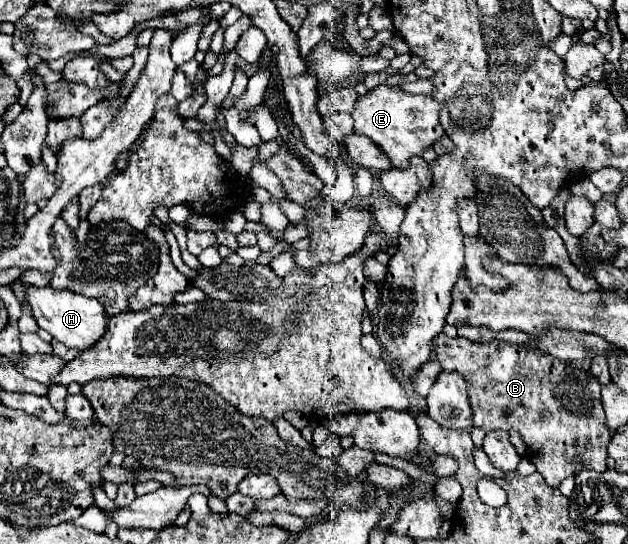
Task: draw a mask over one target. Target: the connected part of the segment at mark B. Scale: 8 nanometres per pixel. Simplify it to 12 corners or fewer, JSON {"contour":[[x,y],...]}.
{"contour":[[438,336],[472,426],[520,432],[552,488],[606,470],[600,382],[506,342]]}

